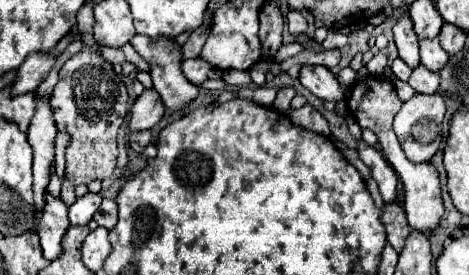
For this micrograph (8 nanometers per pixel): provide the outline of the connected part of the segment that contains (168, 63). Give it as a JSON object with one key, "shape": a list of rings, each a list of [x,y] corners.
{"shape":[[[136,34],[132,46],[152,66],[150,76],[154,80],[154,90],[160,94],[168,110],[184,110],[196,100],[198,88],[184,80],[180,70],[182,52],[172,40],[166,40],[166,44],[154,44],[152,40],[146,40],[146,36]]]}

